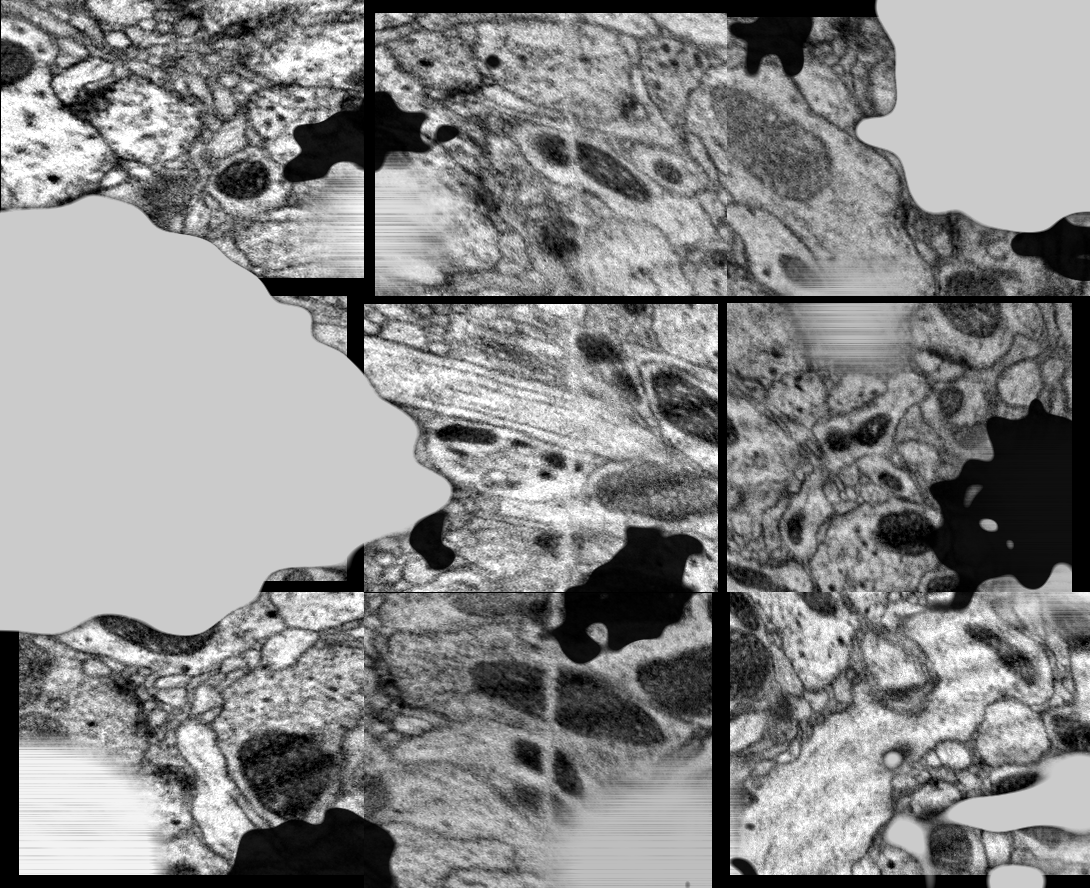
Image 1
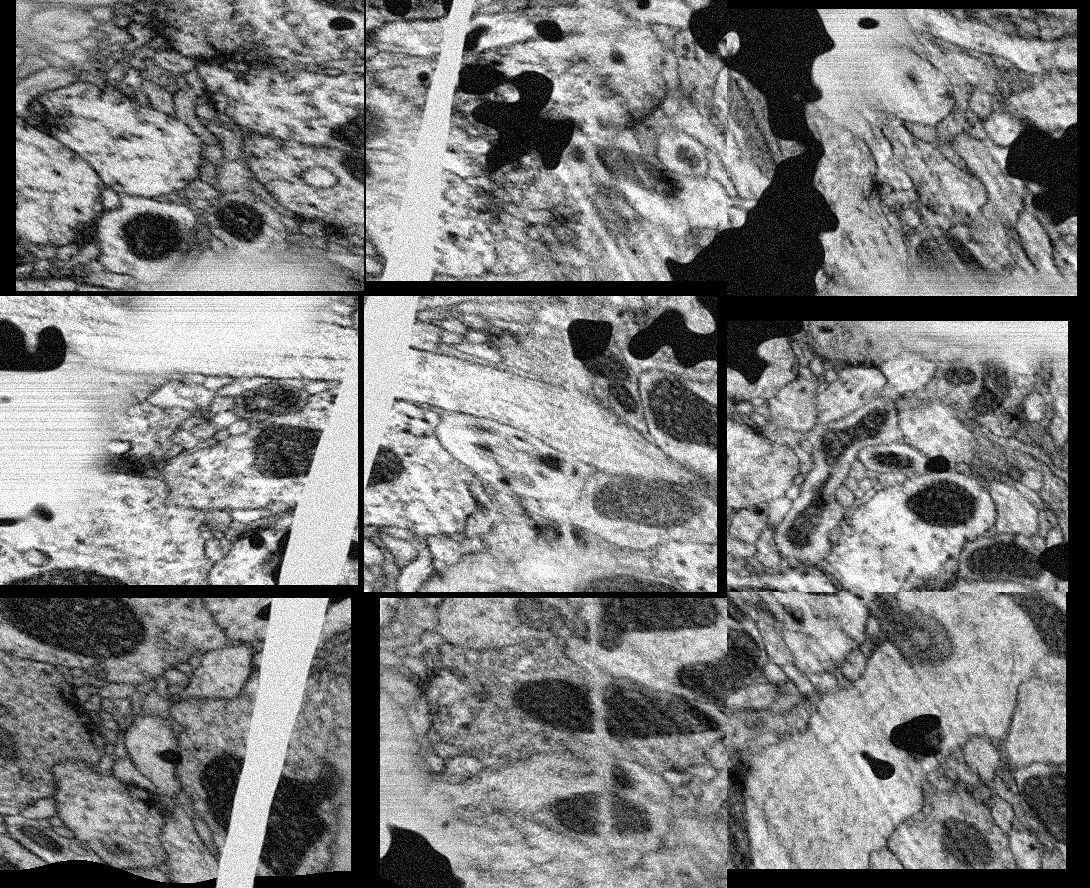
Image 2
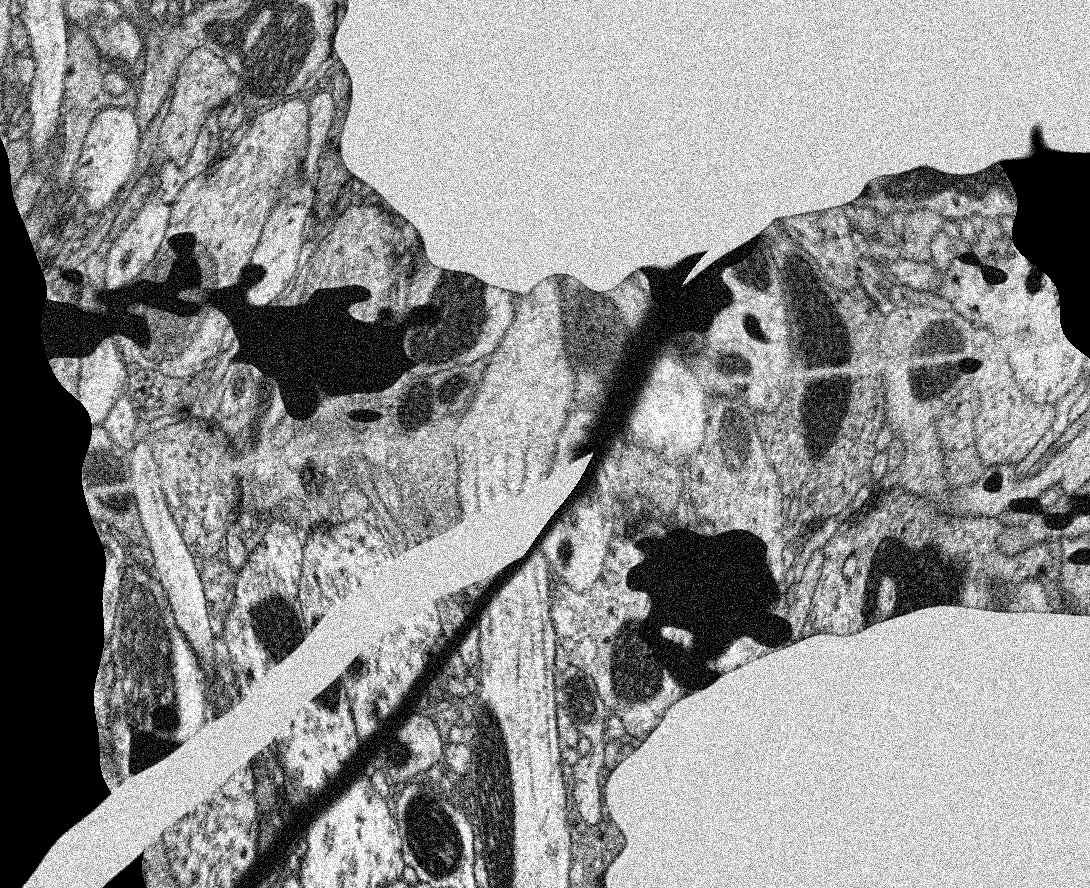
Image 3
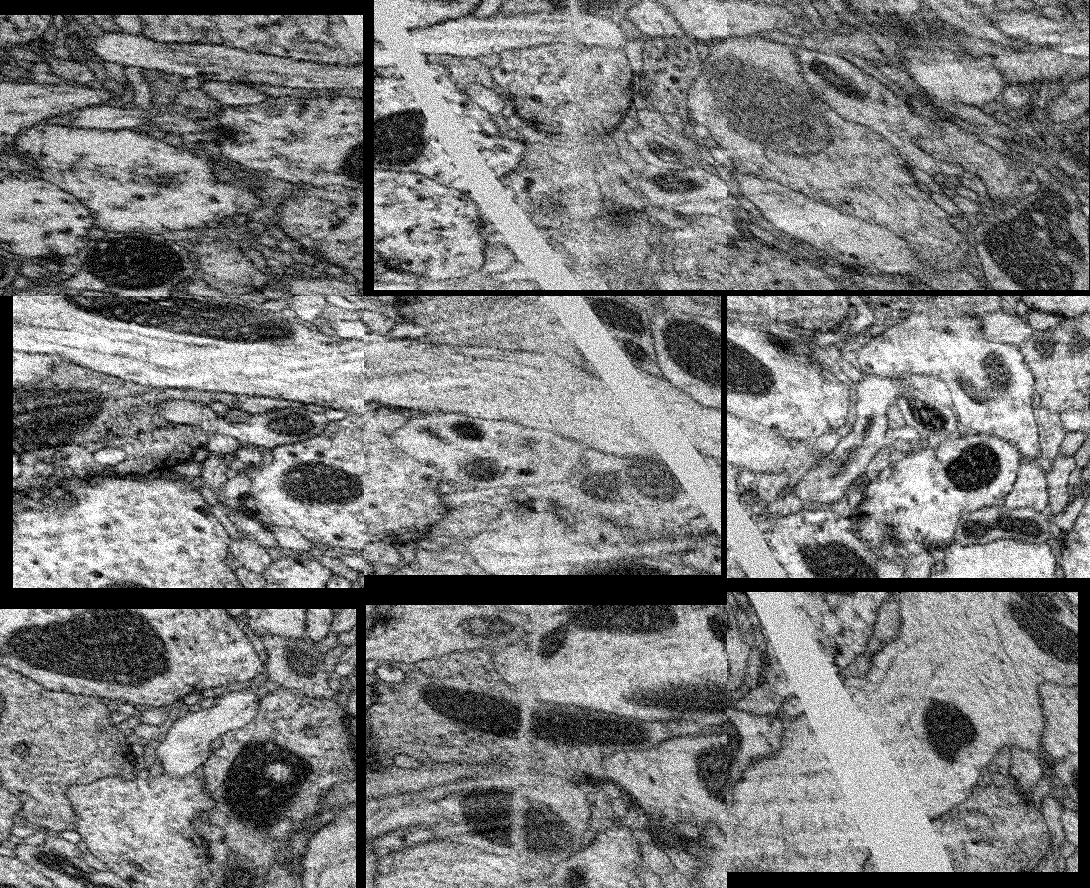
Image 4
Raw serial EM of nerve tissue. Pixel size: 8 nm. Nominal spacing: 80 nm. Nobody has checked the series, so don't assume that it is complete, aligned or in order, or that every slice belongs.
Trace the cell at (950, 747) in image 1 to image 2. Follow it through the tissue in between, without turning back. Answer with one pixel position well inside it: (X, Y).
(981, 755)

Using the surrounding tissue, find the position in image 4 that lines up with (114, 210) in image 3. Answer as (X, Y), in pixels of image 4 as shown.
(876, 67)

